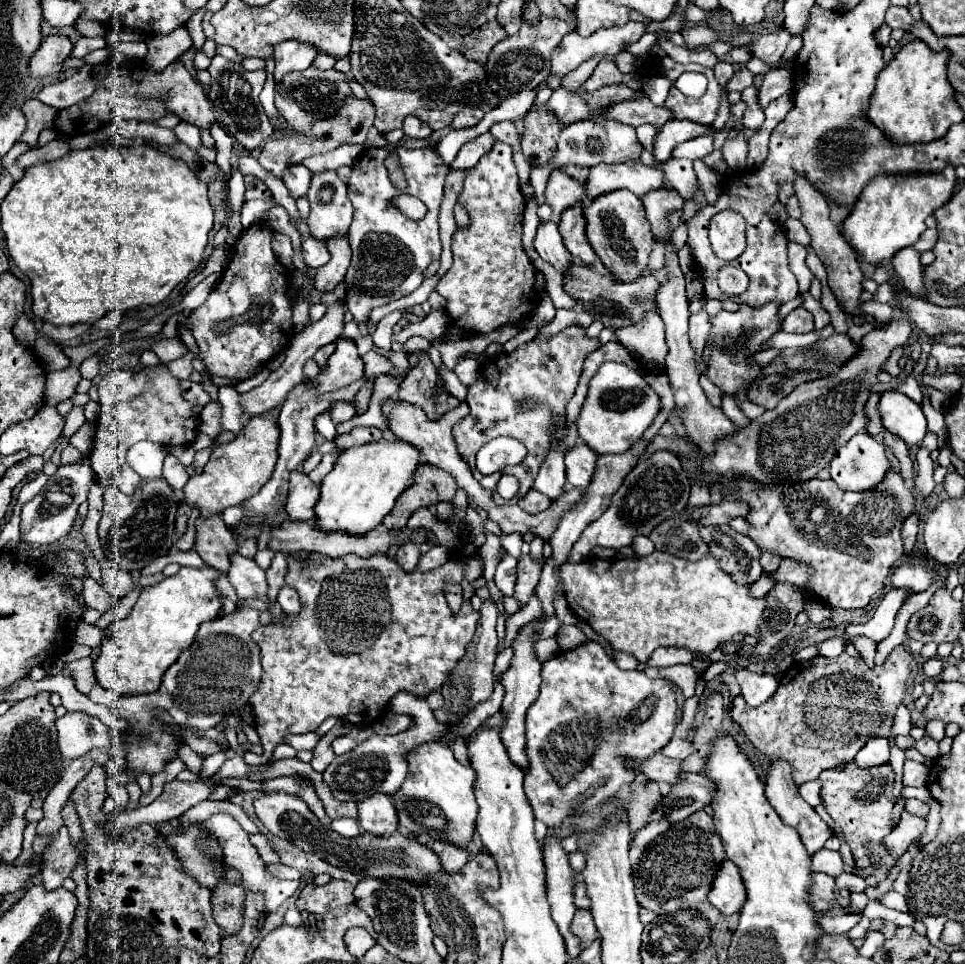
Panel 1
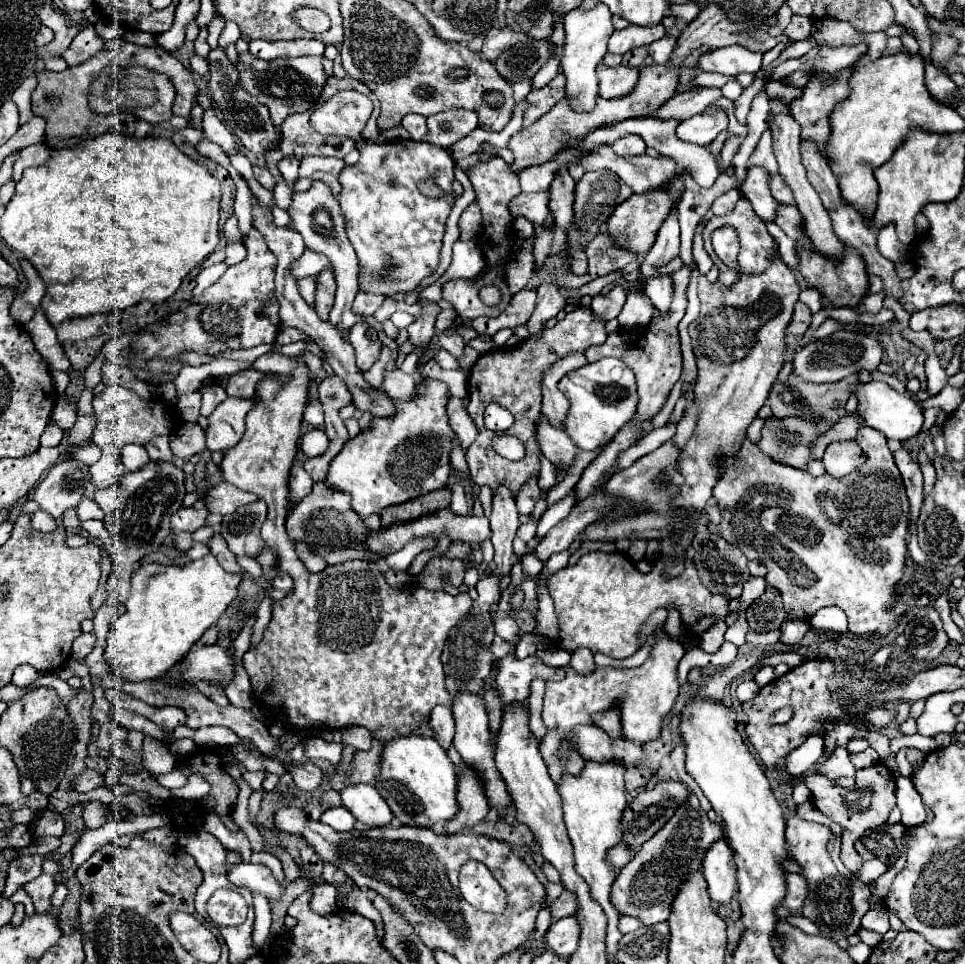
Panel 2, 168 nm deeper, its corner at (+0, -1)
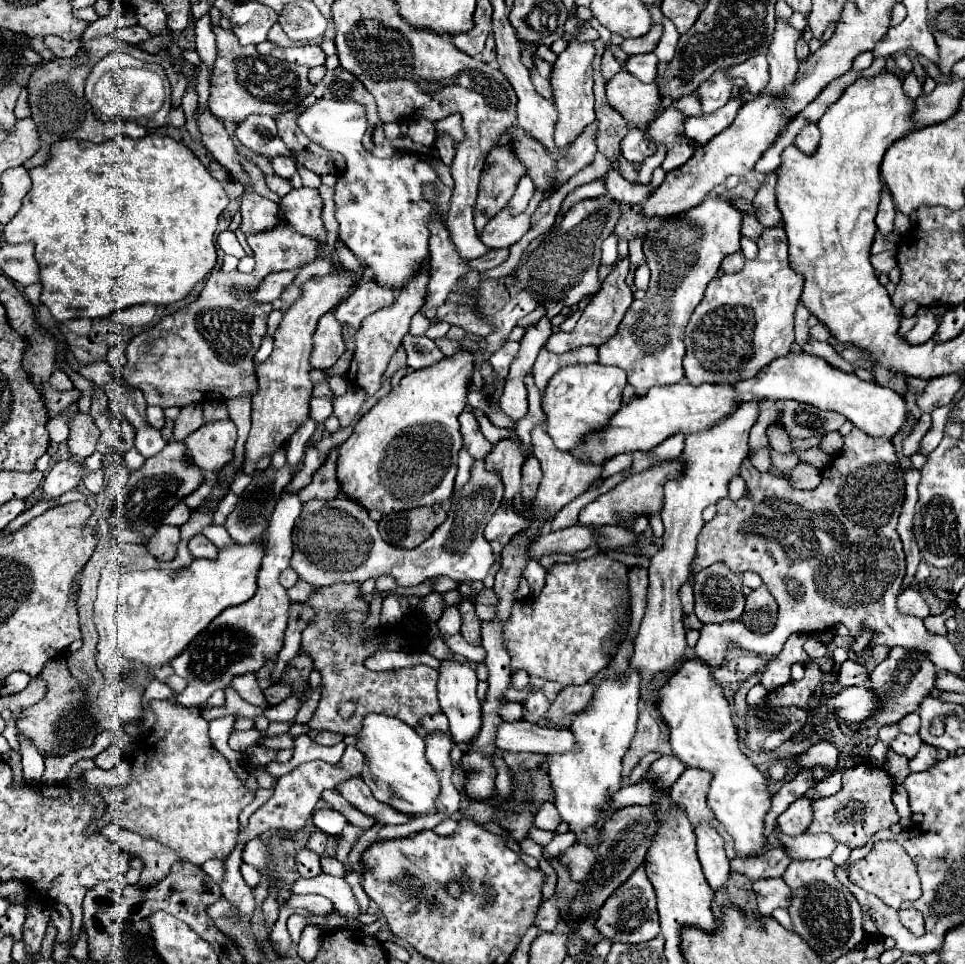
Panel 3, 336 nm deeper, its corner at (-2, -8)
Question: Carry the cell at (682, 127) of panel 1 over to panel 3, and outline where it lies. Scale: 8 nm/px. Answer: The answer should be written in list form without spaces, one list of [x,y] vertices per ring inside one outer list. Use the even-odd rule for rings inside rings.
[[[737,93],[719,111],[713,111],[711,115],[701,113],[697,117],[687,117],[685,119],[685,135],[695,145],[705,145],[709,139],[719,135],[723,129],[727,129],[733,123],[741,105],[743,105],[743,95]]]

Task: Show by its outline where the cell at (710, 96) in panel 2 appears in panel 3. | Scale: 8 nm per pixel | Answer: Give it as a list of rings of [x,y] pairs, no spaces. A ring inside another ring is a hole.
[[[725,69],[723,71],[715,71],[701,87],[699,87],[699,95],[701,95],[701,107],[705,113],[713,113],[719,107],[723,107],[733,93],[733,79],[727,79]]]

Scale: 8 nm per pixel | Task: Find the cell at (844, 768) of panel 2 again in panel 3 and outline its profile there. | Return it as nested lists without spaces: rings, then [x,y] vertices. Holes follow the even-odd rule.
[[[801,769],[797,777],[789,779],[789,781],[777,791],[777,795],[773,797],[773,807],[771,807],[771,811],[767,813],[767,819],[765,819],[765,837],[769,837],[771,831],[775,829],[777,817],[779,817],[793,801],[797,801],[807,789],[811,789],[813,785],[815,785],[815,781],[809,777],[809,771],[807,771],[807,769]]]

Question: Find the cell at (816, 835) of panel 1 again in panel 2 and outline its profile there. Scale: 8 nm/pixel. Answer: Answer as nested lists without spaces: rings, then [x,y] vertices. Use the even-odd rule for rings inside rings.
[[[795,812],[787,816],[787,832],[785,838],[791,846],[791,858],[803,866],[803,876],[809,882],[809,896],[803,906],[803,916],[811,918],[819,924],[821,934],[825,934],[831,940],[843,940],[851,934],[855,934],[861,928],[861,916],[869,910],[869,886],[855,886],[847,878],[841,878],[835,864],[829,858],[827,842],[831,836],[831,828],[825,824],[809,822],[799,818]]]

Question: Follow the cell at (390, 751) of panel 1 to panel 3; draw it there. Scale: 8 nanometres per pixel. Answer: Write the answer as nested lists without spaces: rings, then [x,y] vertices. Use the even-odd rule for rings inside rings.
[[[535,691],[529,693],[527,703],[525,703],[525,711],[529,713],[529,721],[533,719],[533,723],[537,723],[547,713],[547,709],[549,709],[549,701],[541,691],[539,693],[535,693]]]

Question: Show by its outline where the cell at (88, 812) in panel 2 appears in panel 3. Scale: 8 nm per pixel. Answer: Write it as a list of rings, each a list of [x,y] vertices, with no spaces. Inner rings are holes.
[[[109,823],[107,827],[103,827],[103,835],[107,835],[121,849],[137,853],[137,857],[145,861],[145,869],[141,871],[141,877],[139,877],[139,883],[143,889],[163,879],[163,875],[167,875],[171,865],[177,861],[177,855],[169,847],[161,845],[155,839],[143,839],[131,831],[123,831],[117,825]]]

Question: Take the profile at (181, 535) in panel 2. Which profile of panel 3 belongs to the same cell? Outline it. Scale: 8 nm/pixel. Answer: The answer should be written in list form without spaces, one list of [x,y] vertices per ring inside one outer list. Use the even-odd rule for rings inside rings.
[[[161,525],[159,531],[155,531],[155,535],[149,539],[147,549],[159,561],[171,561],[177,553],[177,543],[179,543],[179,527]]]

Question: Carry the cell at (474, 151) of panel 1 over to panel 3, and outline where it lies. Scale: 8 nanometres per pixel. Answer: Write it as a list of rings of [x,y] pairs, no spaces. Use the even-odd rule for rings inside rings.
[[[629,129],[621,141],[621,153],[631,163],[643,163],[649,155],[655,153],[655,143],[647,139],[643,129]]]

